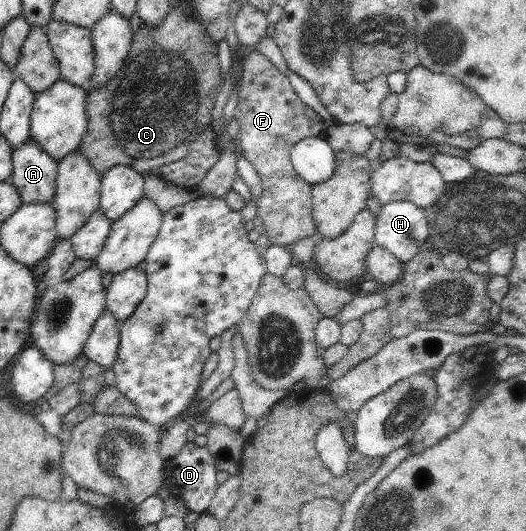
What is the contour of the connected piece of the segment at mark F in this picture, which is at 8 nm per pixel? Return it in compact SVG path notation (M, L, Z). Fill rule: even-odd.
M256 51L244 62L234 120L240 127L241 152L257 171L263 185L256 212L269 241L291 249L293 244L304 238L314 238L312 185L302 180L293 169L290 153L302 139L324 135L327 127L323 118L303 104L291 87L289 78Z

